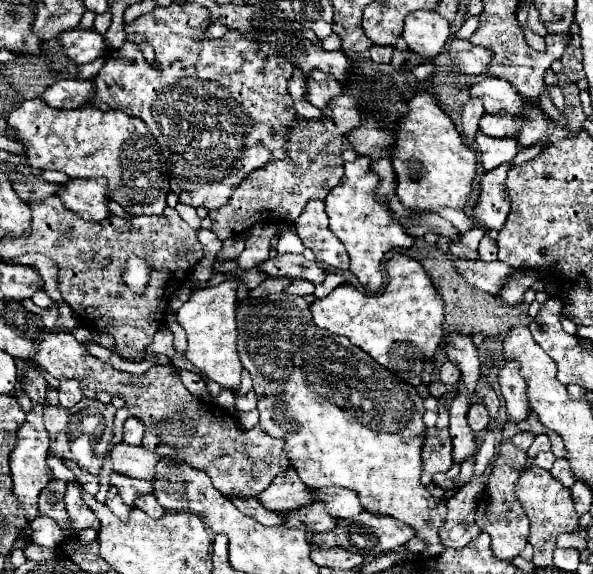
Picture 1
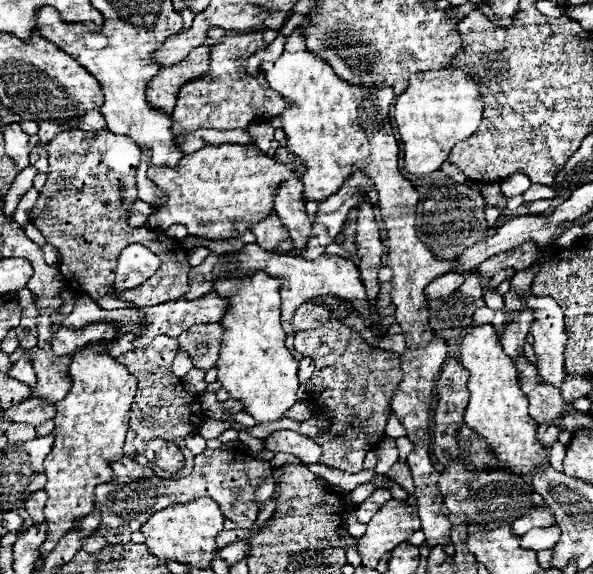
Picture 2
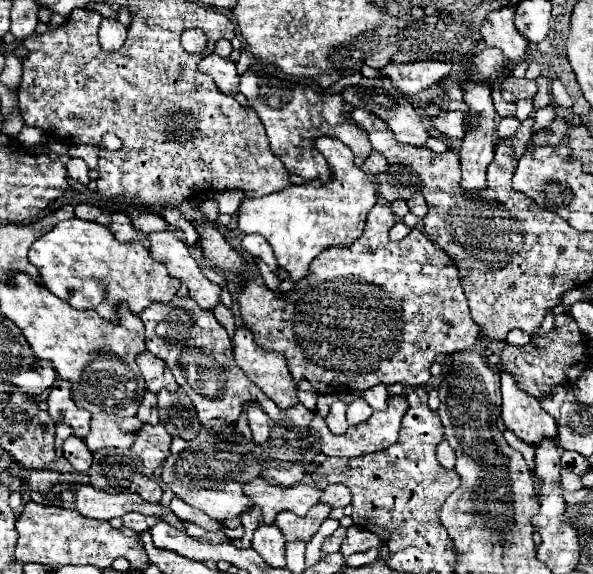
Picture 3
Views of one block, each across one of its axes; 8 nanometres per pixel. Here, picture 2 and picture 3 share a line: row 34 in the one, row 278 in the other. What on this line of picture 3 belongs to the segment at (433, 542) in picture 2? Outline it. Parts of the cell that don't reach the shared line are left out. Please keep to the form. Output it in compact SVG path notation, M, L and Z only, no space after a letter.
M324 136L324 138L318 138L314 142L314 146L320 154L326 156L326 160L334 172L334 178L330 182L322 184L320 180L310 180L300 186L288 186L280 192L274 192L274 194L268 194L262 198L246 198L238 210L238 230L244 234L250 234L250 232L262 234L268 240L268 244L274 248L278 266L290 274L292 282L298 282L306 276L310 262L322 250L332 248L332 246L348 246L354 240L358 240L362 236L368 210L378 202L376 184L354 164L352 150L346 144L342 144L338 138Z

